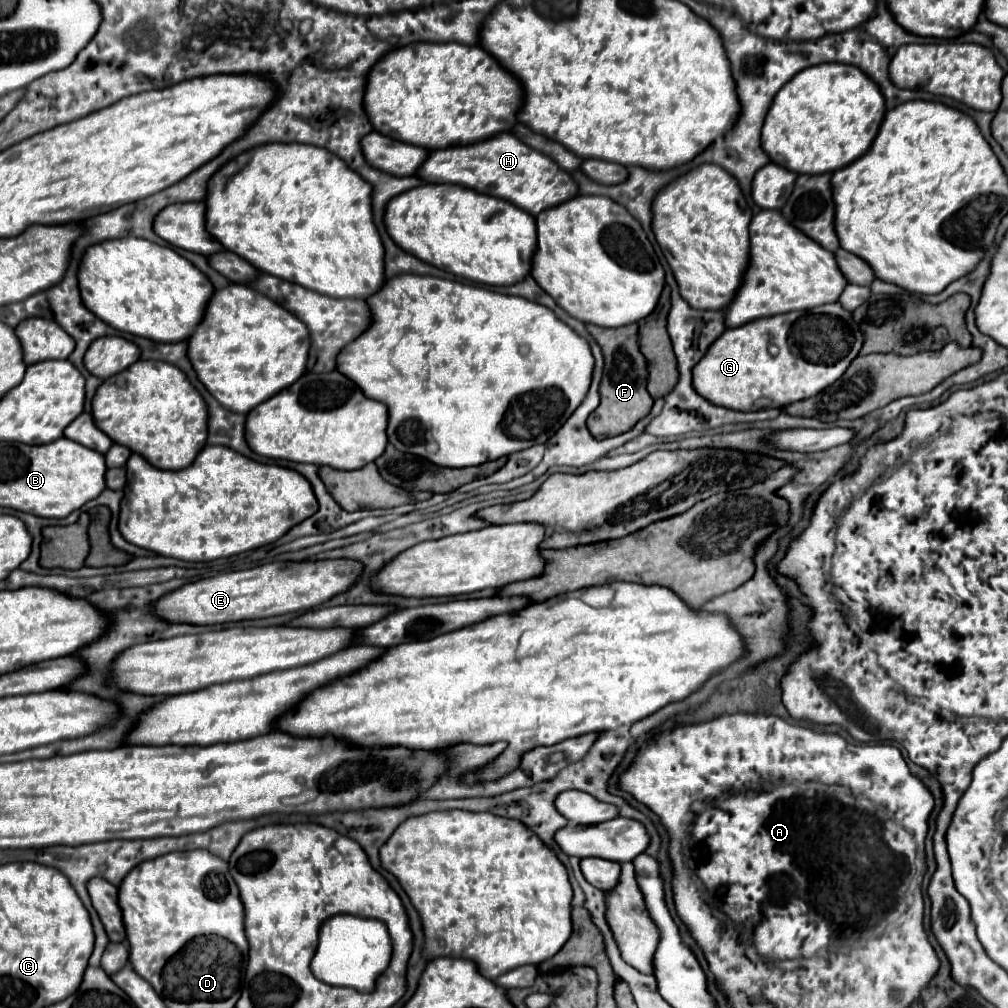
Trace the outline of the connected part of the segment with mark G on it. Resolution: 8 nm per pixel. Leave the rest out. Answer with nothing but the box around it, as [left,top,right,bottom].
[693,302,863,412]

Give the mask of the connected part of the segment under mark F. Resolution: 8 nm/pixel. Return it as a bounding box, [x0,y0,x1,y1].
[587,324,653,438]

